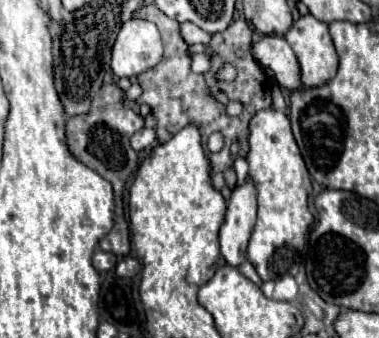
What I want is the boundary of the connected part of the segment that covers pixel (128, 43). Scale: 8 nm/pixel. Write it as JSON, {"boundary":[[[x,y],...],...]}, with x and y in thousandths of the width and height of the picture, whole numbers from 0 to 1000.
{"boundary":[[[346,53],[330,65],[298,130],[293,201],[309,231],[356,231],[404,201],[430,160],[420,89],[404,65]]]}

